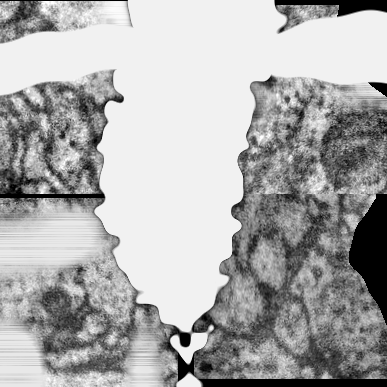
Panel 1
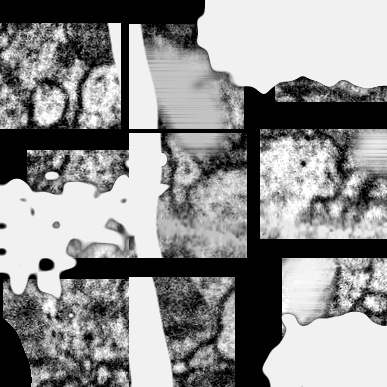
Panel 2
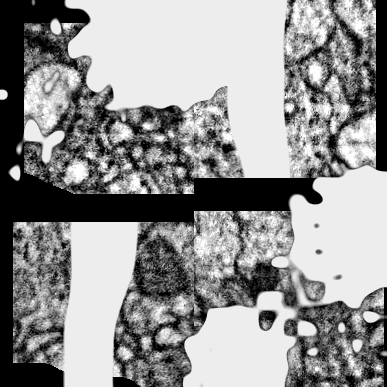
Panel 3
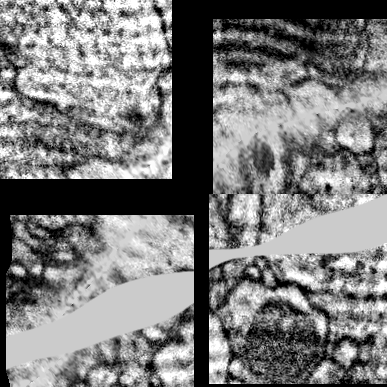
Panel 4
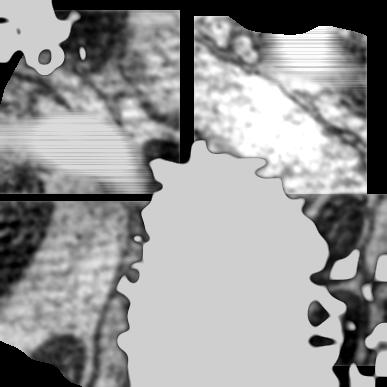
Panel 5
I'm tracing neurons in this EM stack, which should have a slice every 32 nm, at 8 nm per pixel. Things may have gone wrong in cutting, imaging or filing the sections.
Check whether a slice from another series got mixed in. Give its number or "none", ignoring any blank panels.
5

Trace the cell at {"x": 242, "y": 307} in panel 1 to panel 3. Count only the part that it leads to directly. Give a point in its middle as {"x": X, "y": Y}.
{"x": 312, "y": 21}

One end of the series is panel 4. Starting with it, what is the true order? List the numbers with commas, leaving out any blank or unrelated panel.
4, 2, 3, 1

